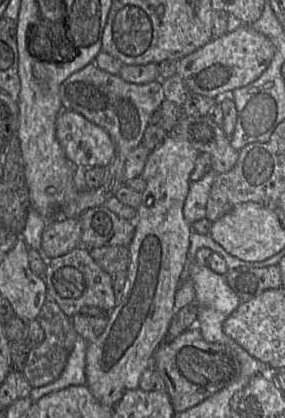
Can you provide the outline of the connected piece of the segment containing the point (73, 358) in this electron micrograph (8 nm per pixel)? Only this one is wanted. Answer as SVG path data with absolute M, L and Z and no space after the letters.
M78 334L74 347L68 356L65 368L60 376L45 386L31 389L29 397L33 402L49 393L59 391L69 386L86 384L87 344L88 343Z

